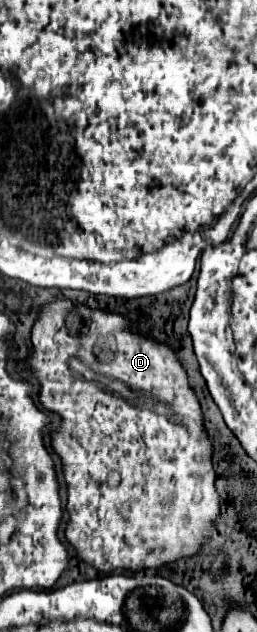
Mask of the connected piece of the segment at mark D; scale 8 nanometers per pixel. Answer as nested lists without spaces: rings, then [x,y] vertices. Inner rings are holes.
[[[58,300],[58,302],[50,304],[50,308],[46,308],[46,312],[42,312],[42,316],[38,316],[38,324],[34,324],[34,328],[32,328],[34,354],[30,358],[30,366],[34,368],[36,376],[40,378],[40,386],[42,386],[40,402],[44,404],[44,408],[48,412],[54,412],[62,418],[60,430],[52,434],[52,446],[62,458],[64,478],[68,484],[66,510],[70,514],[70,526],[66,528],[66,538],[76,548],[78,556],[84,562],[98,568],[100,572],[110,572],[116,568],[138,572],[144,568],[158,568],[158,566],[162,566],[166,562],[174,562],[182,556],[192,556],[198,552],[202,540],[212,534],[212,522],[220,512],[220,500],[218,500],[218,492],[214,488],[214,470],[212,470],[212,462],[210,462],[212,448],[210,448],[210,440],[206,438],[206,432],[202,428],[200,404],[198,404],[196,394],[188,386],[186,370],[182,368],[176,354],[168,346],[156,344],[148,338],[140,338],[140,336],[132,334],[128,330],[128,326],[130,326],[130,322],[122,320],[122,316],[106,314],[100,310],[90,310],[90,308],[86,308],[82,304],[74,304],[70,300]],[[110,472],[120,474],[120,482],[116,486],[108,484]]]

